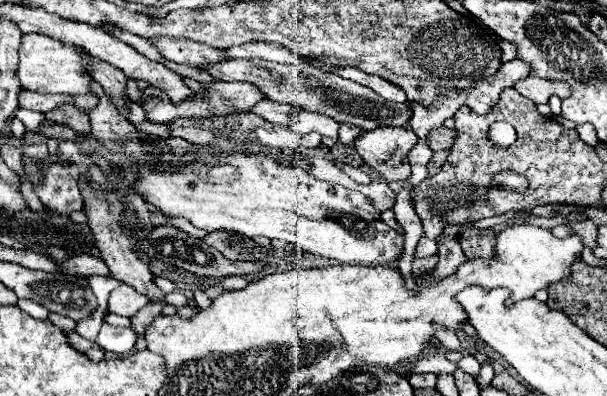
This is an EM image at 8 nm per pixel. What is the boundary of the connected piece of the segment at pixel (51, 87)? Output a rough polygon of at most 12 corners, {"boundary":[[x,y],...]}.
{"boundary":[[22,35],[16,77],[38,93],[84,95],[74,47]]}

